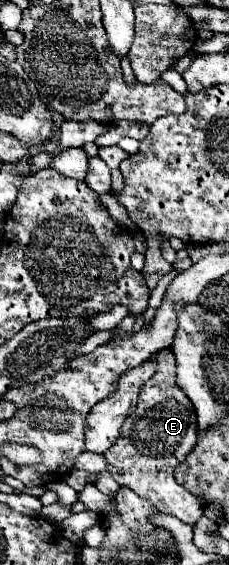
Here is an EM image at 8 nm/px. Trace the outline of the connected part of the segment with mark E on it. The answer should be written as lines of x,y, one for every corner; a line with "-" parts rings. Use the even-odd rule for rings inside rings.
169,348
159,350
157,352
157,372
145,382
143,390
139,392
139,404
135,408
135,412
131,416
127,416
127,420
121,426
121,434
115,440
115,444
105,452
107,456
107,470
113,474
113,478
121,484
121,486
129,486
131,490
139,492
139,496
149,498
151,502
155,502
155,506
165,512
171,514
187,524
195,524
199,520
199,516
203,514
201,508
201,500
195,498
189,490
185,490
173,476
175,466
179,466
187,454
193,450
195,442
197,442
197,416
195,416
195,408
191,404
191,400
185,396
185,392
175,384
175,356

